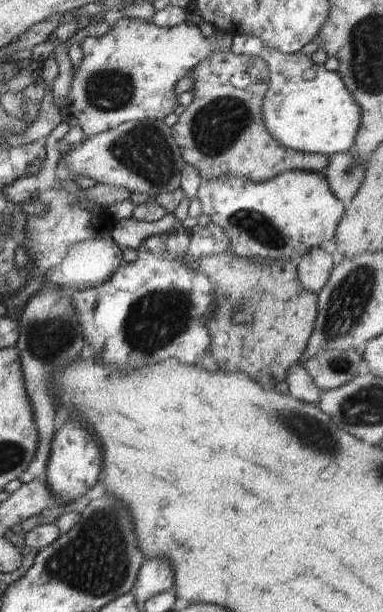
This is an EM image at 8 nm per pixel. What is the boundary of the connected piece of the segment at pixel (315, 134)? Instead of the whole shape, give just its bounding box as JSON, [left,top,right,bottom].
[231,35,361,157]

